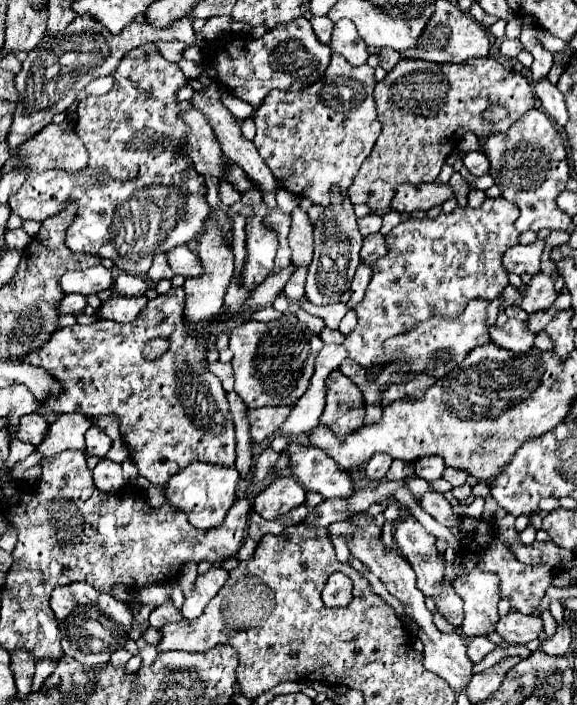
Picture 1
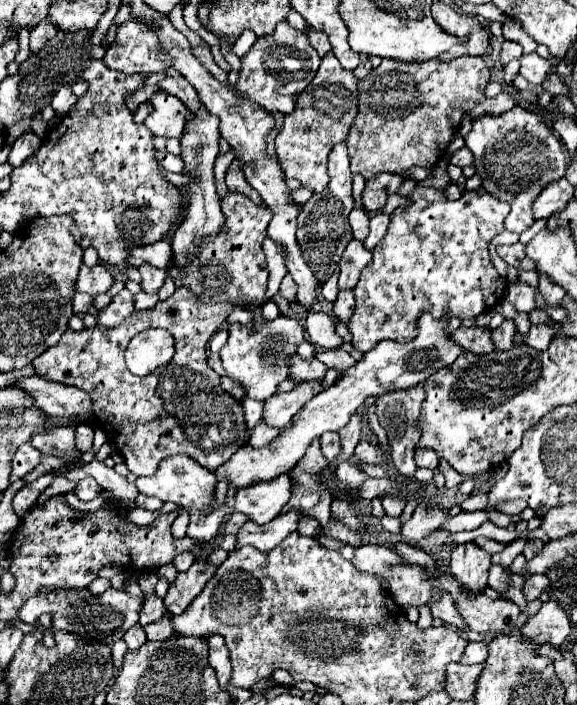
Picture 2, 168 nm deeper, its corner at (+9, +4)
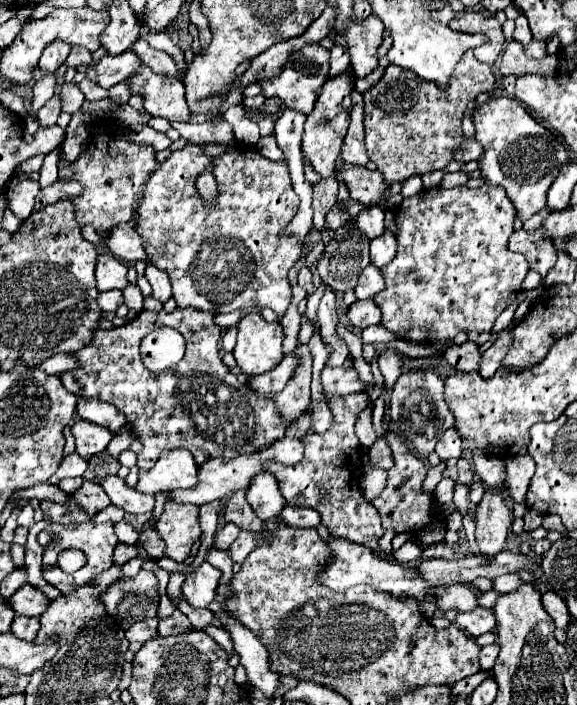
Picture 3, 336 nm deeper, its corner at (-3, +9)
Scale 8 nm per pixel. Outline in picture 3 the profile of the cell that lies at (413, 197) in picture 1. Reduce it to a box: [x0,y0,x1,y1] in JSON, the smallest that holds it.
[334,164,388,204]

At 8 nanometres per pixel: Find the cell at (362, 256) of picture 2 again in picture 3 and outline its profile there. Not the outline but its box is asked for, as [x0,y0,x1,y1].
[354,264,384,300]

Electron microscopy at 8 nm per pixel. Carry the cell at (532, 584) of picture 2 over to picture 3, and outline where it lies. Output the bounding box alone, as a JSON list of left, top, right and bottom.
[492,574,522,594]

